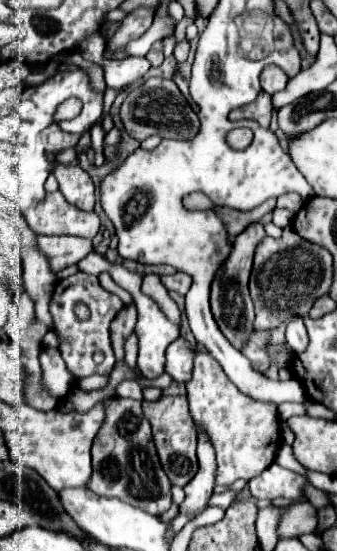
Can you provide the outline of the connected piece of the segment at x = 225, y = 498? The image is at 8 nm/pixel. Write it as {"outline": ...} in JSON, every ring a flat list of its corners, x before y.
{"outline":[[232,490,220,492,220,494,214,494,214,496,210,498,210,504,218,504,218,506,222,506,222,508,228,508,230,502,232,502,238,494,240,494,240,492]]}

